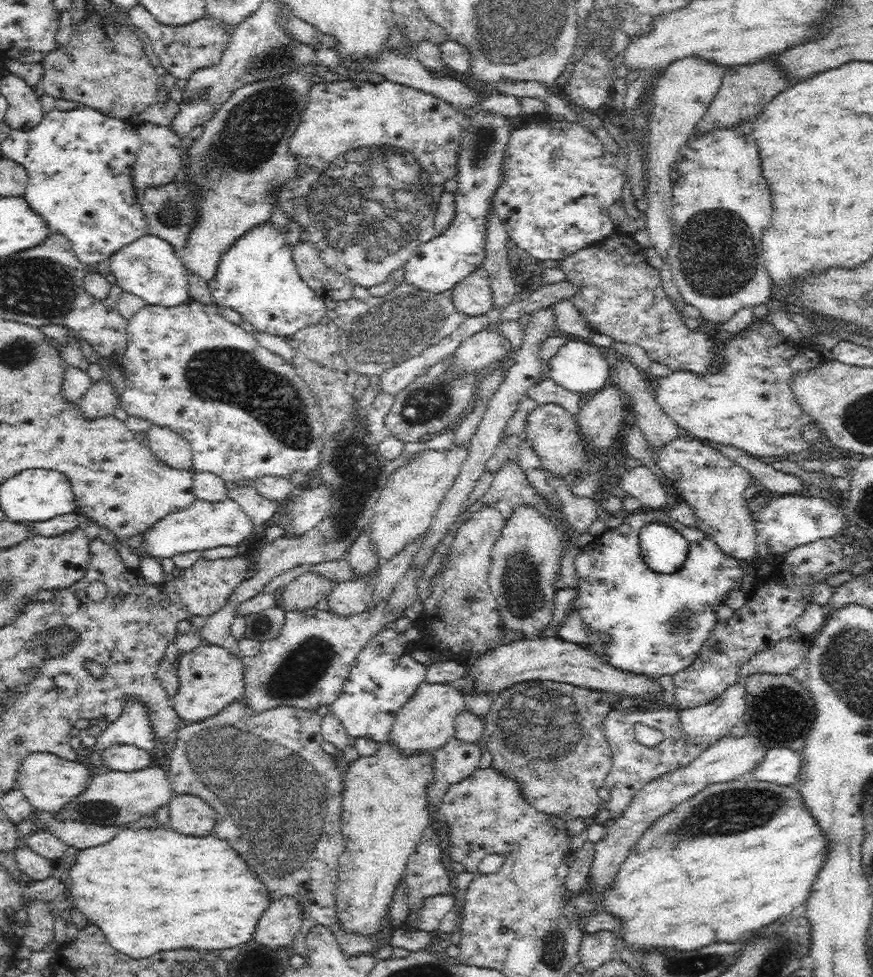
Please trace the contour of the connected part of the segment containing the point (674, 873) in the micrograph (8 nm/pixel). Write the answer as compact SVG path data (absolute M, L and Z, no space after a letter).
M749 777L714 784L657 819L645 831L639 843L632 849L631 856L628 856L628 860L620 868L621 872L616 879L615 887L611 888L611 892L606 898L606 909L617 914L625 922L621 931L624 936L622 944L628 944L634 952L636 948L648 946L648 944L668 944L668 946L678 946L678 948L690 950L690 948L700 948L704 944L710 944L712 940L739 941L744 936L760 932L775 920L788 917L794 908L805 905L818 875L827 867L832 851L834 851L834 844L831 844L831 836L823 831L818 819L812 814L795 784L780 785L768 780L756 780Z

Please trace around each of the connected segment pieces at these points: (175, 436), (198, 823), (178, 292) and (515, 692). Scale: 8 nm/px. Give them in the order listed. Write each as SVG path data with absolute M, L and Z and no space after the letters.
M150 424L146 432L149 449L166 464L174 468L192 470L189 442L175 429L166 424Z
M176 795L167 804L169 810L169 824L167 825L174 832L190 835L208 835L214 820L216 811L213 811L208 804L196 796Z
M146 233L139 240L128 244L112 258L110 267L121 291L139 296L147 304L178 305L190 298L190 272L184 265L180 252L170 242L154 234Z
M522 680L514 684L502 688L493 694L492 706L484 716L486 720L486 730L483 738L486 741L486 749L489 750L493 757L492 767L504 773L508 777L512 777L518 784L520 784L524 797L528 799L532 806L540 809L540 812L557 814L564 821L572 820L577 817L591 818L596 810L603 804L598 797L597 790L605 785L606 774L611 768L612 758L607 739L604 737L604 717L611 711L608 698L602 691L586 690L578 688L573 684L567 682L560 682L558 680Z

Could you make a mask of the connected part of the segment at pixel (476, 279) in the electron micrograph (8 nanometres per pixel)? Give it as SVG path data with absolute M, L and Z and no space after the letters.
M480 268L452 288L453 308L459 313L479 316L493 308L488 274Z

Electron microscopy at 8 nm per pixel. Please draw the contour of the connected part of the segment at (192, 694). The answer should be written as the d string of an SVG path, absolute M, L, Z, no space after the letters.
M201 645L179 654L176 663L178 688L172 699L172 710L179 721L198 723L219 713L232 701L241 700L244 692L242 662L218 645Z

